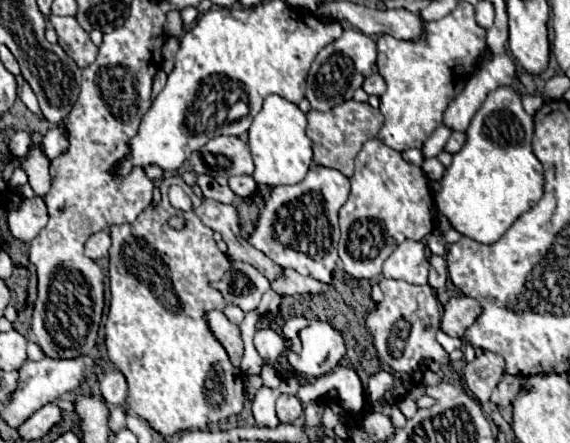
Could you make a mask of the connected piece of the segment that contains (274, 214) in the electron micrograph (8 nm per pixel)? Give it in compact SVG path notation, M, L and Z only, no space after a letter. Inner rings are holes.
M311 165L307 177L297 185L279 185L271 191L269 201L259 213L255 231L249 235L249 243L263 251L271 261L285 269L295 269L301 275L329 283L337 265L337 241L339 241L339 207L349 197L349 179L337 171L321 165ZM299 213L299 215L295 215ZM279 237L289 237L283 243ZM295 237L295 243L293 239Z

